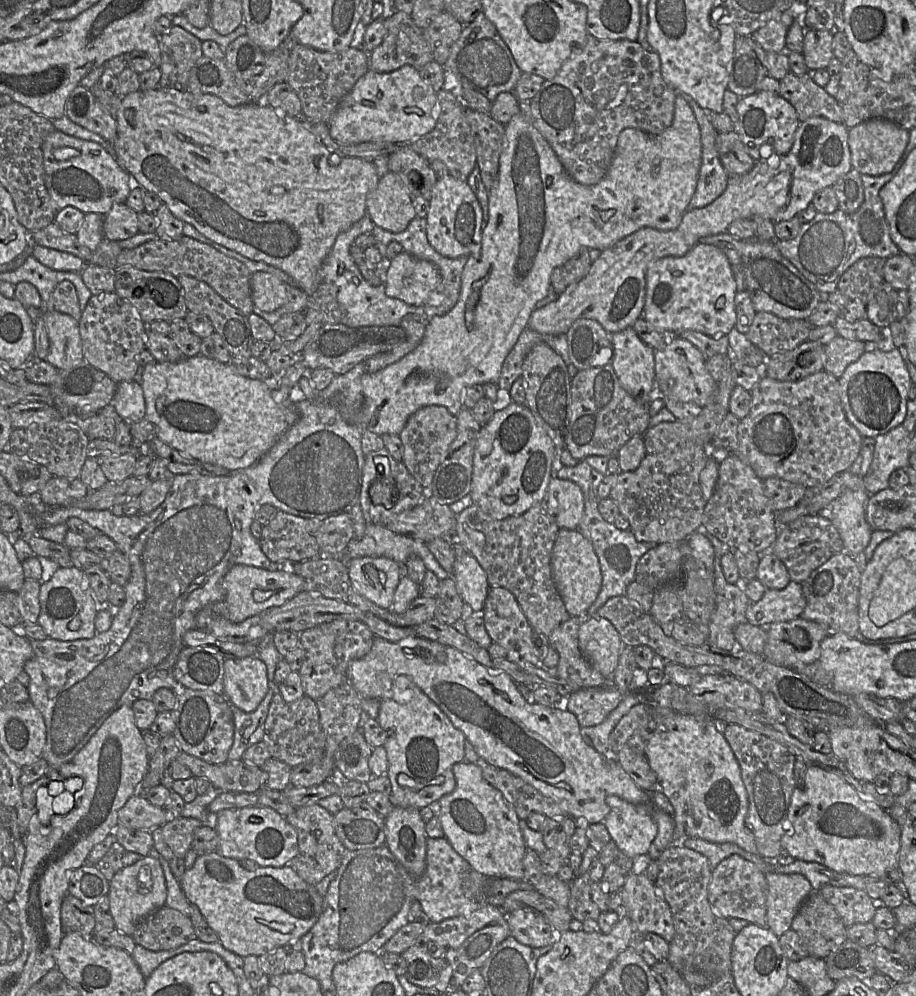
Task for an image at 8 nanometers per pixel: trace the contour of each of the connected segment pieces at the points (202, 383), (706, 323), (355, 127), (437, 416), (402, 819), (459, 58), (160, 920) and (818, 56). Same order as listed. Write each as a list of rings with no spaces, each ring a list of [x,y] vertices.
[[[201,353],[194,357],[184,357],[181,361],[175,363],[154,362],[146,365],[143,372],[142,388],[146,402],[145,418],[156,426],[156,435],[159,439],[179,451],[186,458],[193,458],[203,463],[222,466],[228,470],[250,467],[275,445],[299,417],[295,403],[291,399],[277,402],[272,395],[273,389],[265,381],[243,376],[230,364],[209,359]]]
[[[698,243],[684,256],[664,257],[649,265],[643,318],[669,335],[693,330],[721,338],[735,327],[737,292],[733,271],[725,253],[716,246]]]
[[[404,65],[388,73],[378,73],[369,70],[341,100],[328,123],[328,129],[332,139],[342,144],[367,142],[407,144],[431,132],[435,128],[439,113],[440,105],[437,101],[437,92],[424,82],[420,76],[420,71],[413,66]]]
[[[425,406],[409,417],[404,429],[399,434],[403,444],[402,463],[423,488],[431,485],[435,471],[445,459],[456,435],[456,416],[452,415],[444,406]]]
[[[394,807],[385,817],[385,845],[415,878],[422,876],[426,868],[425,824],[414,807]]]
[[[482,11],[472,22],[463,26],[461,34],[450,48],[444,67],[463,87],[482,94],[491,102],[500,93],[513,92],[522,74],[509,48]]]
[[[166,905],[141,920],[132,936],[136,944],[151,951],[172,950],[197,939],[191,919]]]
[[[806,29],[802,55],[809,71],[827,69],[833,54],[834,33]]]

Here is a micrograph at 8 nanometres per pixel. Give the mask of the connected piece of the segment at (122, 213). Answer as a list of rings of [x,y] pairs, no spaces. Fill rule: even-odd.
[[[125,203],[113,204],[104,216],[104,238],[120,241],[131,238],[139,232],[138,214]]]

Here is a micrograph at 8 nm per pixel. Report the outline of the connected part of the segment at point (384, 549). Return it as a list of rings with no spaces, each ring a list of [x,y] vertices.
[[[367,524],[364,536],[361,539],[353,538],[344,553],[350,559],[383,556],[400,564],[404,564],[411,556],[417,556],[440,581],[451,576],[439,564],[427,543],[394,533],[381,524]]]

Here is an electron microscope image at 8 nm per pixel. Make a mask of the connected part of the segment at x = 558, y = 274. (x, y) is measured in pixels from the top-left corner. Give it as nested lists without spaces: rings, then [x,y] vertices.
[[[581,249],[574,257],[552,271],[551,286],[557,294],[563,293],[568,286],[578,282],[589,273],[591,264],[588,249]]]

